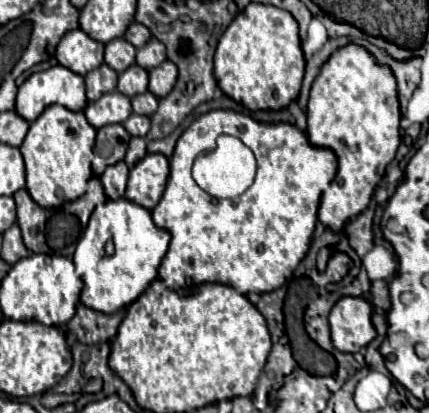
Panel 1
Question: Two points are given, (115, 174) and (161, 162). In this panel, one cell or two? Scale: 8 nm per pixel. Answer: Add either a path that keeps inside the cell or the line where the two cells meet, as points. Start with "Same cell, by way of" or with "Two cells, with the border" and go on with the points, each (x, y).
Two cells, with the border (126, 191), (127, 182), (129, 179), (129, 168)

